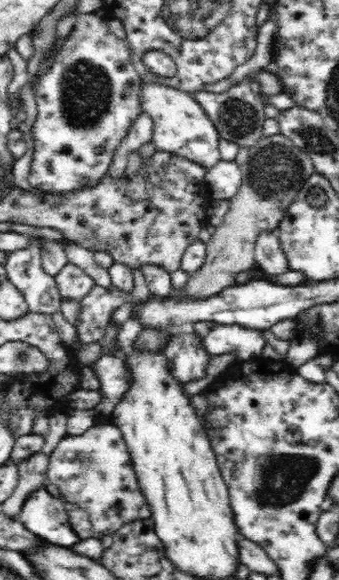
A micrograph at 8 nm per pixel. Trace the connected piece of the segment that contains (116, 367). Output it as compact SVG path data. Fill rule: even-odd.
M102 352L87 367L100 383L97 390L100 402L94 406L94 410L110 415L128 388L124 364L120 362L120 358Z

